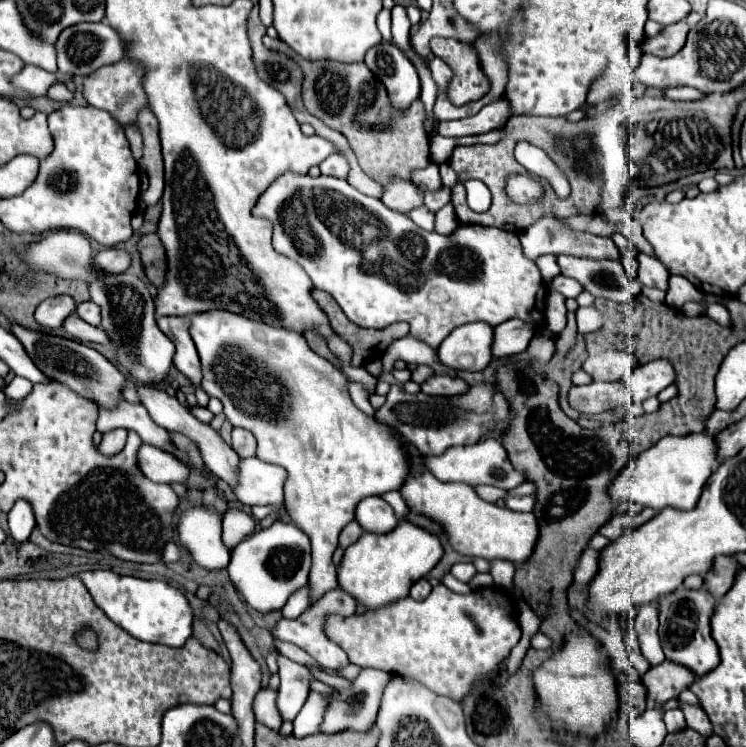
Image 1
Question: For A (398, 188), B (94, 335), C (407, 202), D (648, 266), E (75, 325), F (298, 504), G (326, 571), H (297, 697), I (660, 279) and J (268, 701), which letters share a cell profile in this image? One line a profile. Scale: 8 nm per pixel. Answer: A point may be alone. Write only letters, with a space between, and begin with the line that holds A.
A C
B E
D I
F G
H
J

